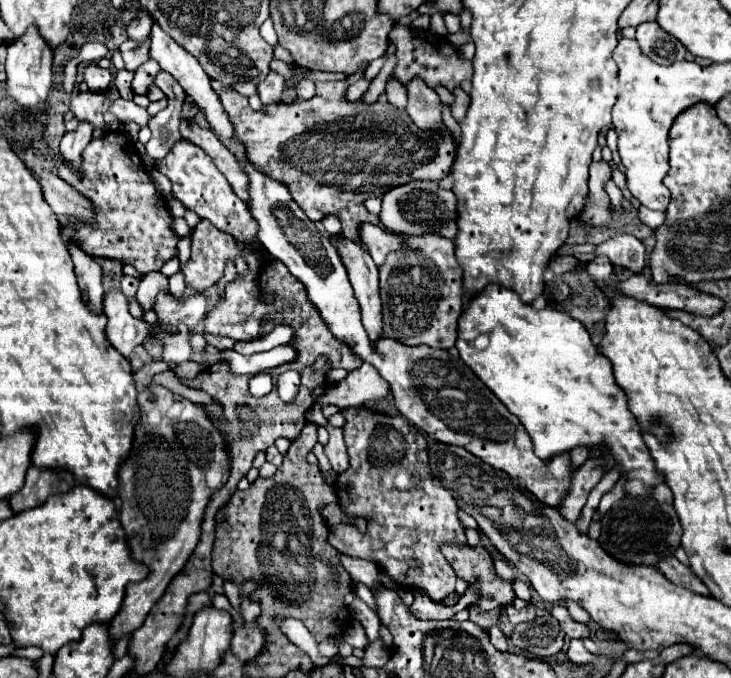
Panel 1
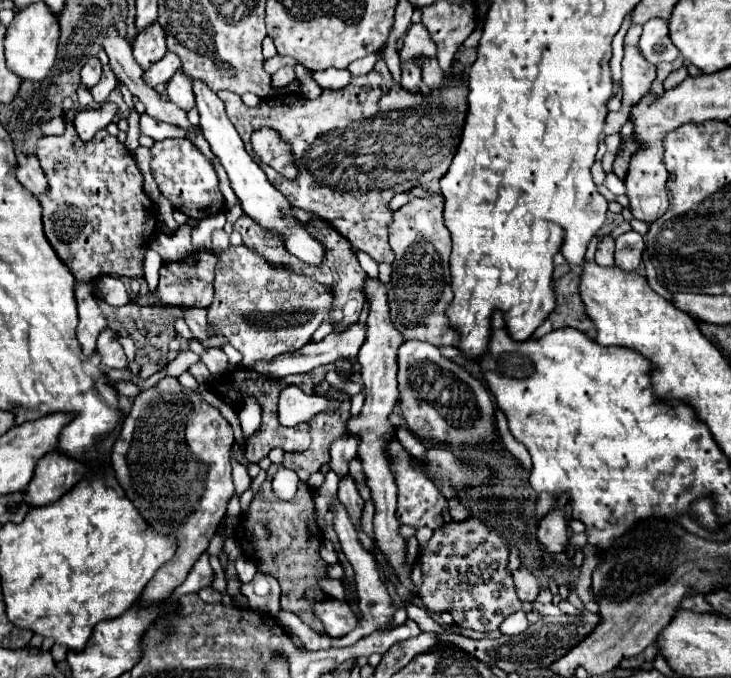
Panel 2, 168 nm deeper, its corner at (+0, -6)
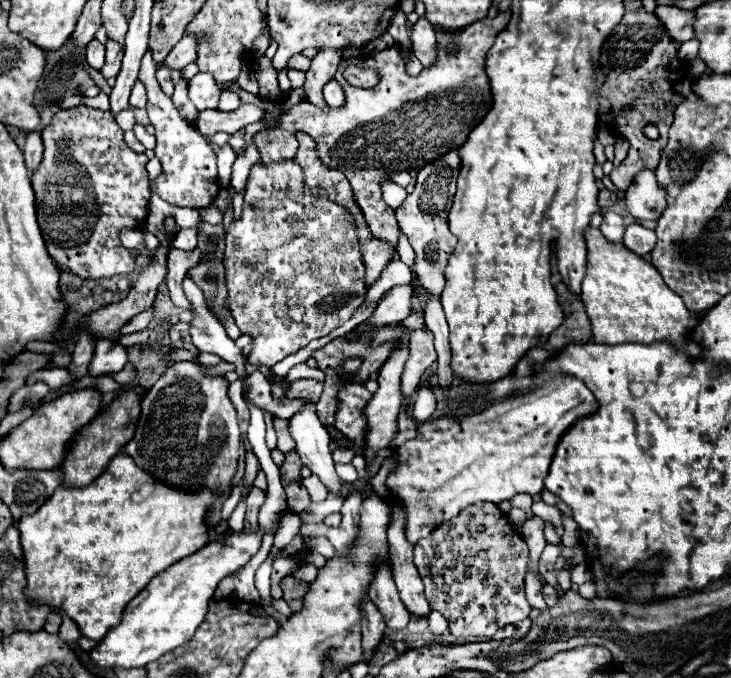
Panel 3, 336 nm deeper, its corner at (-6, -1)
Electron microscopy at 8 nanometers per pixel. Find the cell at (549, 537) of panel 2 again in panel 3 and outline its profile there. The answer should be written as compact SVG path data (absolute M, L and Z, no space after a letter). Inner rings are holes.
M527 570L527 576L525 576L525 594L527 594L527 600L533 608L537 608L541 612L547 608L545 598L543 598L543 582L531 570Z

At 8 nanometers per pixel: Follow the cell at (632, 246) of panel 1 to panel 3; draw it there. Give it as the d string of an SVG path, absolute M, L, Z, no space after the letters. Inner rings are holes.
M631 224L631 226L627 226L625 236L623 236L623 244L625 244L631 252L635 252L635 254L639 254L639 256L647 256L647 254L653 250L655 240L657 240L657 238L655 238L655 232L649 230L649 228L645 228L645 226L641 226L641 224Z

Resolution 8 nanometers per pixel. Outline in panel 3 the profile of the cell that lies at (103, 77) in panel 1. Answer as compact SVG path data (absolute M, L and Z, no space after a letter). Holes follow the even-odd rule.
M91 40L87 44L87 64L93 70L101 70L103 62L105 62L105 46L99 40Z

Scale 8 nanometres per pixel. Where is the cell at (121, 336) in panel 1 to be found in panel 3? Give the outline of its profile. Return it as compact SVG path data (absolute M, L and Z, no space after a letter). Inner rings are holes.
M97 340L89 372L93 376L99 376L101 372L119 372L127 362L129 362L127 348L119 340Z

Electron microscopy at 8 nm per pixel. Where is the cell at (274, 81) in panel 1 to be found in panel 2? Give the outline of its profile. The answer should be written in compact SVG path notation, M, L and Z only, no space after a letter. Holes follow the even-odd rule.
M281 67L273 77L273 85L275 85L275 89L283 89L283 87L287 87L289 83L293 83L295 81L295 69L293 67Z

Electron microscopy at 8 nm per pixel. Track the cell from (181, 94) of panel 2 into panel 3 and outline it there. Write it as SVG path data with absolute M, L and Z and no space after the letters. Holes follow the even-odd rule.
M199 72L187 84L189 84L189 98L199 111L217 108L221 86L215 84L213 76L209 76L207 72Z

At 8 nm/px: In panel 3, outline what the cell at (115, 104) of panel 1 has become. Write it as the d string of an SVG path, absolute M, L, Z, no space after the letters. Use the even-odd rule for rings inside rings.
M241 104L233 112L217 112L217 110L203 110L197 114L197 120L193 126L207 138L215 136L217 132L235 134L243 130L247 124L253 124L263 118L263 108L253 104Z

